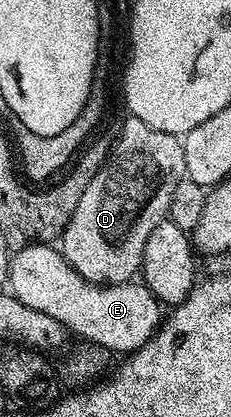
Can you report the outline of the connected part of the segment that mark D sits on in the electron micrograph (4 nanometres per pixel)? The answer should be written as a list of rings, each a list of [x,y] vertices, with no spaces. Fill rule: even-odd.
[[[129,115],[114,136],[112,149],[104,164],[91,178],[91,187],[82,195],[78,208],[64,228],[62,235],[62,253],[70,266],[92,284],[114,285],[127,284],[132,276],[141,271],[142,254],[146,250],[146,238],[154,234],[154,226],[168,219],[170,198],[174,198],[174,190],[178,182],[186,179],[186,158],[181,137],[154,130],[154,126],[146,126],[138,117]]]

